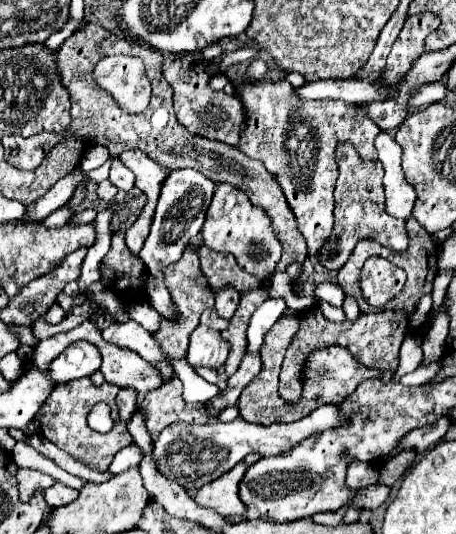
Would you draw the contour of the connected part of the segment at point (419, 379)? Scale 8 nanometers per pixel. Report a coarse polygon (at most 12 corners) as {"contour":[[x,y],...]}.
{"contour":[[439,361],[401,379],[405,387],[425,385],[439,371]]}

